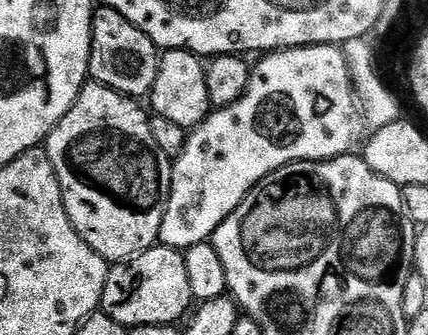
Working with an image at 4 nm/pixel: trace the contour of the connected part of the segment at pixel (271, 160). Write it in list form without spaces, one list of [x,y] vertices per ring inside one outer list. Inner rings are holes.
[[[335,44],[292,46],[260,58],[263,59],[259,67],[251,70],[246,94],[234,105],[208,113],[202,126],[196,126],[188,133],[182,154],[174,159],[171,195],[159,233],[162,245],[185,252],[191,246],[208,241],[254,186],[260,185],[282,166],[294,162],[326,162],[329,158],[342,158],[350,151],[347,149],[355,134],[357,96],[351,85],[344,51]]]

